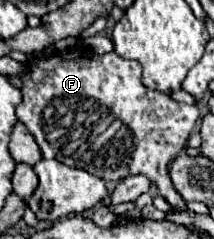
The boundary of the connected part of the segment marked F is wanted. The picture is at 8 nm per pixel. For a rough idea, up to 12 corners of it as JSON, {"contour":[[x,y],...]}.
{"contour":[[84,45],[30,55],[18,119],[44,159],[104,181],[168,165],[196,105]]}

